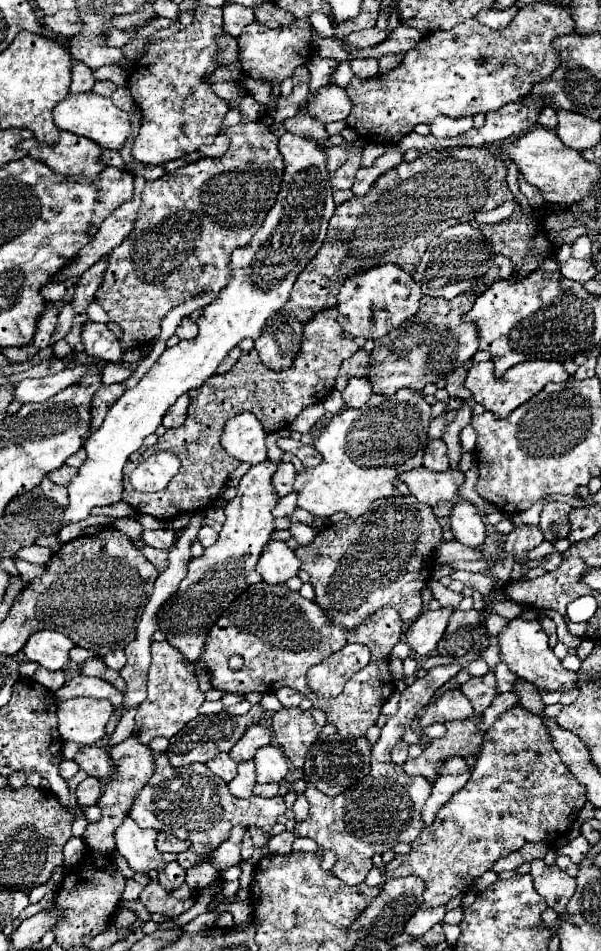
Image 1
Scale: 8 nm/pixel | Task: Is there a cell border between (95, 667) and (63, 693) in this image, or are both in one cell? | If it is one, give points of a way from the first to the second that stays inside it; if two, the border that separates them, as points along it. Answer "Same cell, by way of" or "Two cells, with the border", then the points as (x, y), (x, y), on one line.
Two cells, with the border (81, 673), (84, 676), (102, 678), (102, 680), (106, 680), (106, 682), (109, 682), (124, 693)

